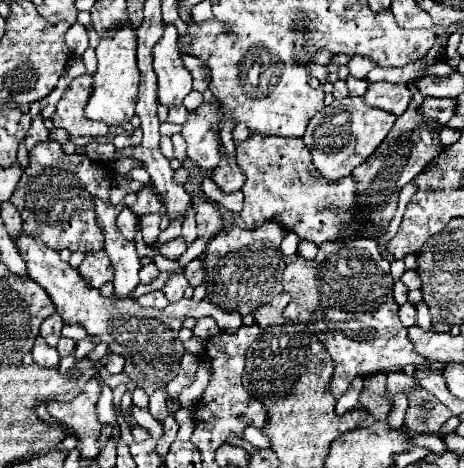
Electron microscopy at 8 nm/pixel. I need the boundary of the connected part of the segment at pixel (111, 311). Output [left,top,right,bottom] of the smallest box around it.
[16,232,242,394]

